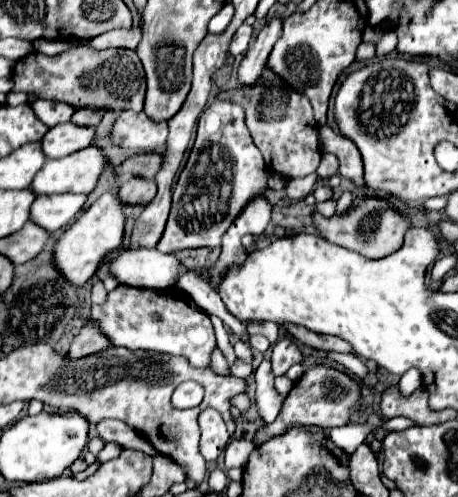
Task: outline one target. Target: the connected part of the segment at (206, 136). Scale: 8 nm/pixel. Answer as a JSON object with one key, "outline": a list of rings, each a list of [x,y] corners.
{"outline":[[[215,99],[199,117],[197,139],[173,189],[171,215],[157,249],[161,253],[177,253],[183,249],[219,247],[225,229],[231,227],[239,209],[255,193],[265,193],[265,187],[267,165],[247,131],[243,107],[233,101]]]}

